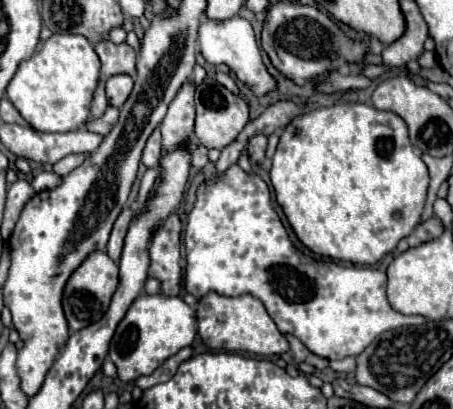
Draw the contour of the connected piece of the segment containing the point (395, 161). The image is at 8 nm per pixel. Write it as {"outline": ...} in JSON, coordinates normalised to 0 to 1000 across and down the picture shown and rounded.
{"outline":[[[737,254],[649,289],[623,323],[596,440],[658,587],[693,621],[821,650],[927,543],[945,411],[909,372],[896,298],[812,254]]]}

